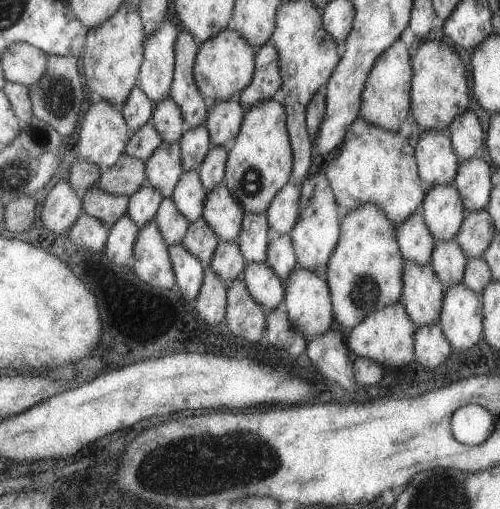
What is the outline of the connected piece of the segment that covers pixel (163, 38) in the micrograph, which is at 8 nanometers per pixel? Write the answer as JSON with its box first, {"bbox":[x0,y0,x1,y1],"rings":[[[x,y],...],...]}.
{"bbox":[137,19,176,104],"rings":[[[163,19],[142,44],[137,85],[153,104],[162,101],[170,91],[176,33],[175,26],[168,19]]]}

